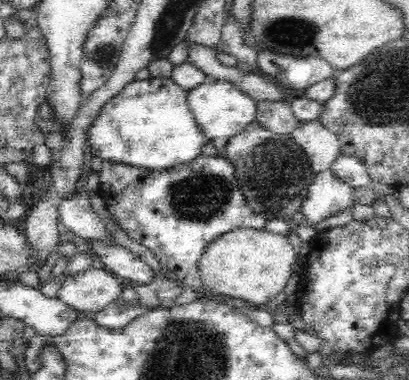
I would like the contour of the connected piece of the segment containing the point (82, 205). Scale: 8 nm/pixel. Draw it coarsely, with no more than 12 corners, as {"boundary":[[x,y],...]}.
{"boundary":[[64,198],[59,220],[86,241],[113,238],[86,198]]}

